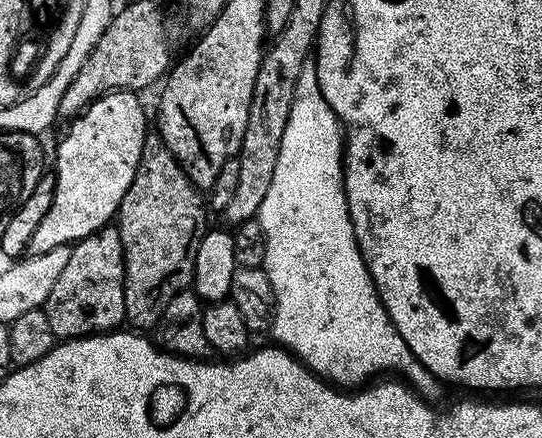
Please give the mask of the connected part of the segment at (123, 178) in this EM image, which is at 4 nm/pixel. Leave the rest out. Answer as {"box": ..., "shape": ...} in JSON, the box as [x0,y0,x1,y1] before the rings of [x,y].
{"box":[29,90,147,254],"shape":[[[115,90],[112,94],[104,94],[66,125],[69,127],[57,146],[57,187],[53,193],[53,203],[31,236],[29,254],[51,252],[51,248],[80,242],[82,238],[91,236],[114,221],[123,196],[127,196],[127,188],[131,188],[131,180],[135,180],[135,168],[139,168],[139,156],[143,152],[143,140],[147,133],[145,110],[137,98],[140,97],[131,90]]]}

